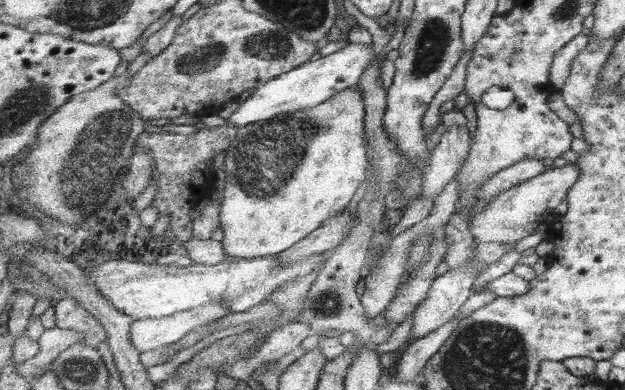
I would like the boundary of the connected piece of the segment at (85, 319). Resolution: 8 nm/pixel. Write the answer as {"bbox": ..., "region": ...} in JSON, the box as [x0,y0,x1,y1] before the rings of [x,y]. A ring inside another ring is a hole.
{"bbox":[54,297,109,347],"region":[[[64,297],[54,306],[56,325],[60,329],[72,329],[84,334],[83,343],[97,347],[100,342],[107,342],[109,337],[104,325],[72,297]]]}

